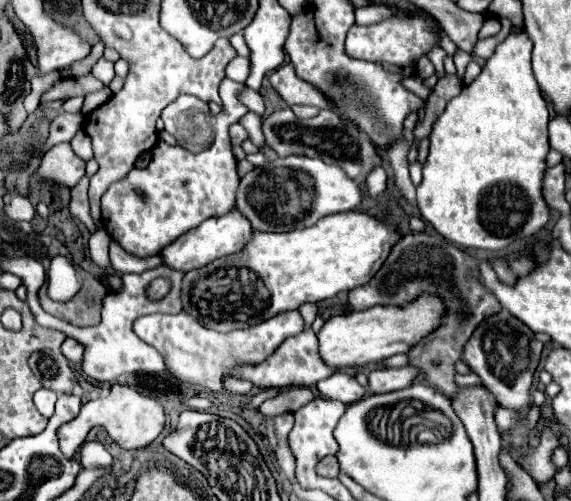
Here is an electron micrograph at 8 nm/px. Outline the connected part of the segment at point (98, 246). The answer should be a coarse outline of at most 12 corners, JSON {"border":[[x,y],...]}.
{"border":[[97,230],[89,238],[89,256],[103,270],[109,262],[111,236]]}

